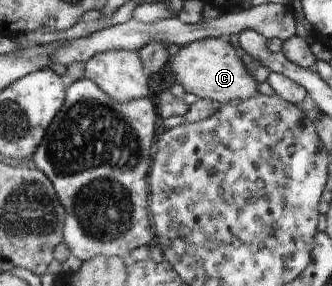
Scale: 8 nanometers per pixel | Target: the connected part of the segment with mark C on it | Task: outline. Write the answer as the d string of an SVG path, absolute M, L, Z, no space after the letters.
M205 38L181 46L175 55L170 55L169 64L176 83L183 85L187 93L199 99L209 99L224 104L231 100L246 100L258 94L257 81L249 73L244 62L228 38Z

